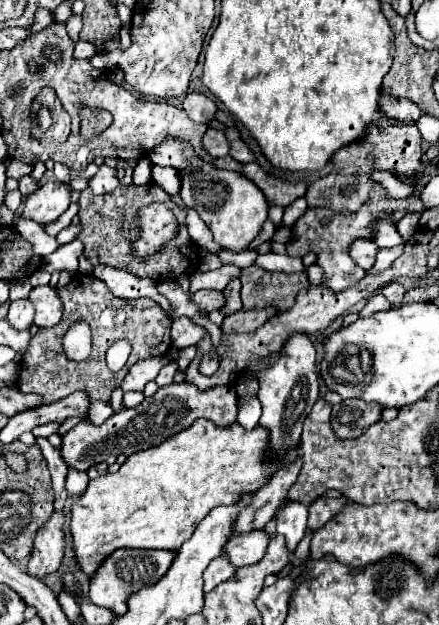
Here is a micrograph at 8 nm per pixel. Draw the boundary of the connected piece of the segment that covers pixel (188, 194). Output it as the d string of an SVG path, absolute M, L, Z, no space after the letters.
M166 141L162 145L158 145L158 149L154 149L152 153L148 153L150 161L154 165L168 165L168 167L176 167L182 175L182 191L180 197L184 201L186 207L198 211L200 219L208 225L208 229L212 231L214 241L228 251L246 251L248 245L260 235L264 221L268 219L268 201L264 197L264 193L244 175L234 173L234 171L220 171L216 167L212 167L210 163L200 161L190 145L178 143L178 141Z

